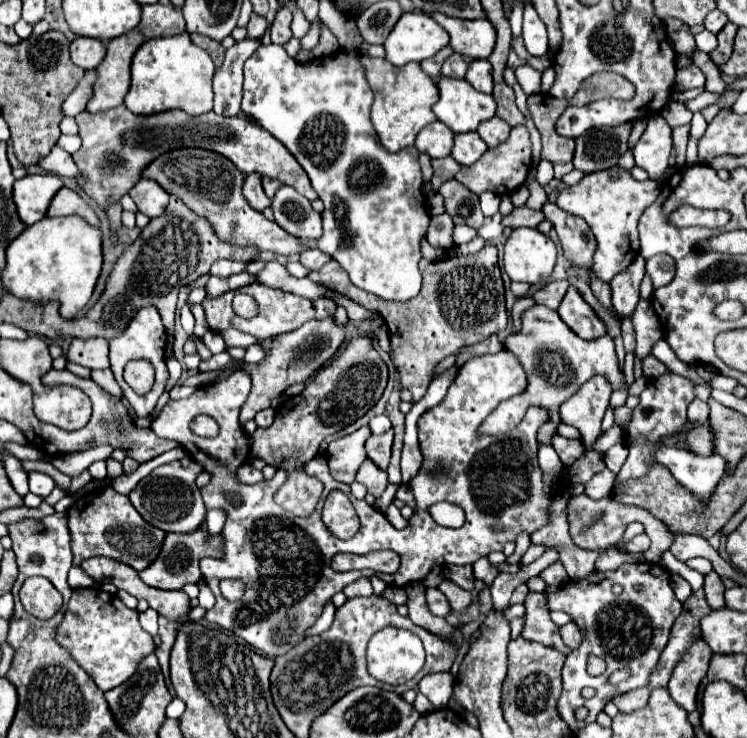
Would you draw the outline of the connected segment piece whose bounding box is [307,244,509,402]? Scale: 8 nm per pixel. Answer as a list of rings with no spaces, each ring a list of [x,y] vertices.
[[[485,244],[485,248],[473,256],[441,262],[421,260],[421,274],[423,288],[417,298],[407,302],[385,302],[359,290],[349,282],[345,270],[341,270],[341,266],[333,260],[307,276],[317,284],[345,294],[369,310],[377,310],[385,318],[393,348],[391,358],[401,372],[403,388],[413,392],[413,402],[425,396],[431,372],[443,358],[455,354],[463,346],[477,344],[491,334],[505,330],[509,322],[505,308],[505,288],[497,266],[497,248],[493,244]]]

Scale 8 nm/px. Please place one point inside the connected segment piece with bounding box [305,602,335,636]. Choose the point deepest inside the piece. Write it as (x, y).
(324, 621)

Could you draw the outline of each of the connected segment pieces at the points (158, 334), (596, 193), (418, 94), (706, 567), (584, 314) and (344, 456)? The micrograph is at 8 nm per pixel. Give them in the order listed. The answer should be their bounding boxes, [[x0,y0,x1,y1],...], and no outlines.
[[109,306,169,418],[557,166,661,282],[359,55,439,152],[685,558,713,575],[557,286,607,340],[327,426,371,484]]

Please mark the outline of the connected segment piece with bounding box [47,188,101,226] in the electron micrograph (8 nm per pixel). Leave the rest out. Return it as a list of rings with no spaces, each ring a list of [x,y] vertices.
[[[61,188],[55,194],[47,216],[71,216],[71,214],[79,214],[79,216],[87,218],[87,222],[93,226],[101,224],[99,216],[93,212],[93,208],[77,192],[73,192],[69,188]]]

